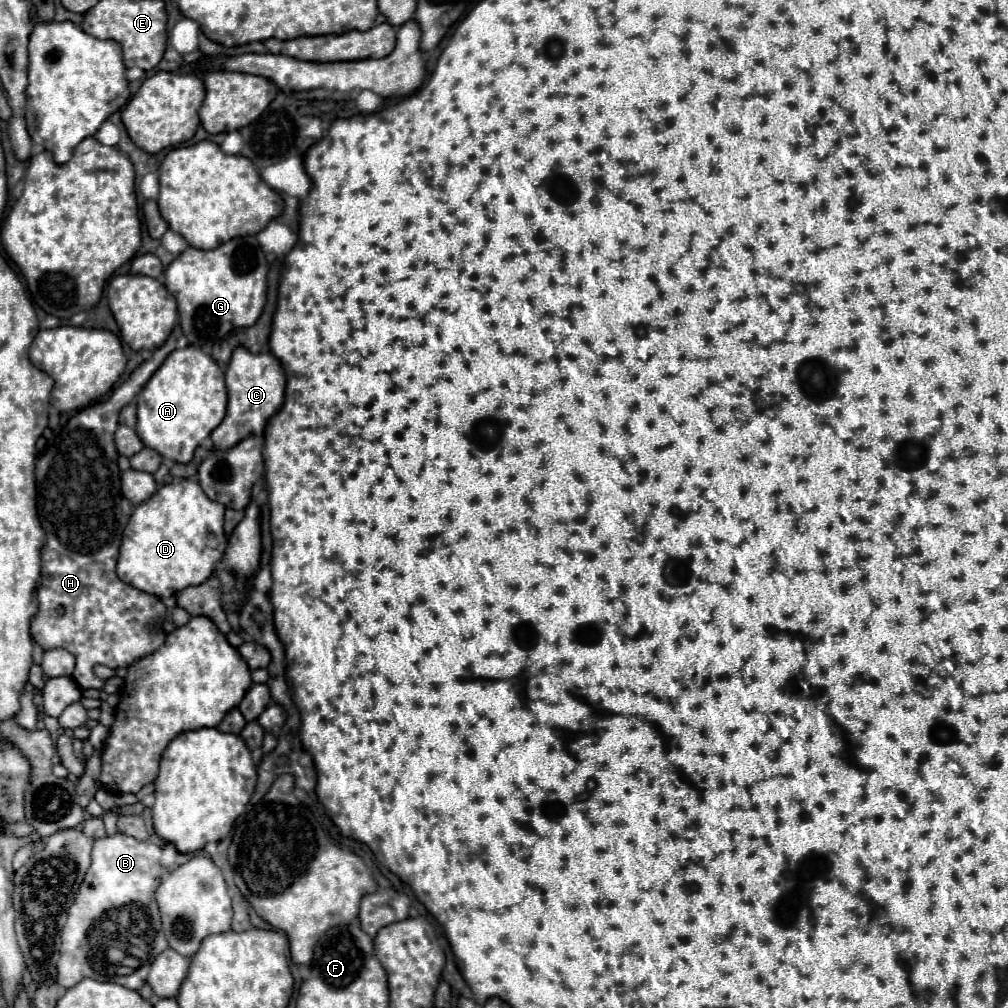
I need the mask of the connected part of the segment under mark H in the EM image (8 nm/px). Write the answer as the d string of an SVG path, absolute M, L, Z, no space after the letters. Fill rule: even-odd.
M177 325L177 327L173 329L173 333L169 335L169 339L167 339L159 349L153 351L151 359L143 361L143 363L131 373L131 377L129 377L121 387L117 387L117 389L113 391L113 395L111 395L107 401L99 401L99 403L89 405L89 407L81 409L79 413L75 413L75 415L67 421L67 425L61 429L61 441L55 443L55 445L51 445L49 449L45 449L45 451L39 455L39 459L37 459L37 473L39 473L39 475L37 475L37 509L39 509L41 527L43 527L43 531L45 531L45 545L41 547L41 585L39 585L39 589L37 589L37 603L39 603L39 609L37 609L37 613L33 615L33 619L31 619L29 631L31 631L31 637L33 637L43 649L65 647L69 653L75 655L77 667L75 667L75 671L73 671L73 679L75 679L75 683L77 683L81 689L101 689L101 687L103 687L103 681L101 681L99 677L95 677L95 673L93 673L93 667L95 667L95 665L107 665L107 667L111 667L111 669L129 667L129 663L133 663L133 661L139 659L141 655L153 653L153 651L155 651L157 647L161 647L161 643L165 641L165 631L163 631L161 625L163 625L163 619L165 619L165 611L167 611L167 609L165 609L163 601L161 601L159 597L151 595L151 593L143 593L143 591L139 591L139 589L135 589L135 587L123 583L123 581L117 577L117 573L115 573L115 563L117 563L119 545L121 545L121 531L123 531L125 523L129 521L131 503L121 495L121 475L119 475L119 467L117 467L117 457L119 457L119 455L117 455L117 449L115 449L115 443L113 443L113 431L117 429L119 411L121 411L127 403L131 403L131 401L135 399L135 395L141 391L141 387L149 381L149 375L153 375L153 371L157 371L157 367L165 361L165 357L169 355L169 351L175 349L175 345L177 345L177 335L179 335L179 333L181 333L181 329L179 329L179 325ZM59 607L65 609L63 615L57 611Z

